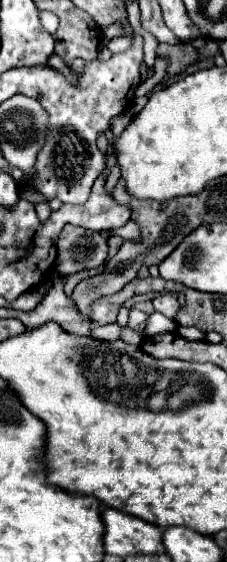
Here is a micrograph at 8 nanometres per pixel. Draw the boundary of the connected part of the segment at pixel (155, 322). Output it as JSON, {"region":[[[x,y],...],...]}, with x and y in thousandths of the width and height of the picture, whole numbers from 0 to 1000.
{"region":[[[678,555],[678,559],[661,559],[661,566],[652,566],[652,577],[643,577],[634,594],[643,594],[643,598],[678,598],[678,594],[767,591],[767,587],[775,587],[775,573],[767,573],[767,569],[749,569],[749,566]]]}

